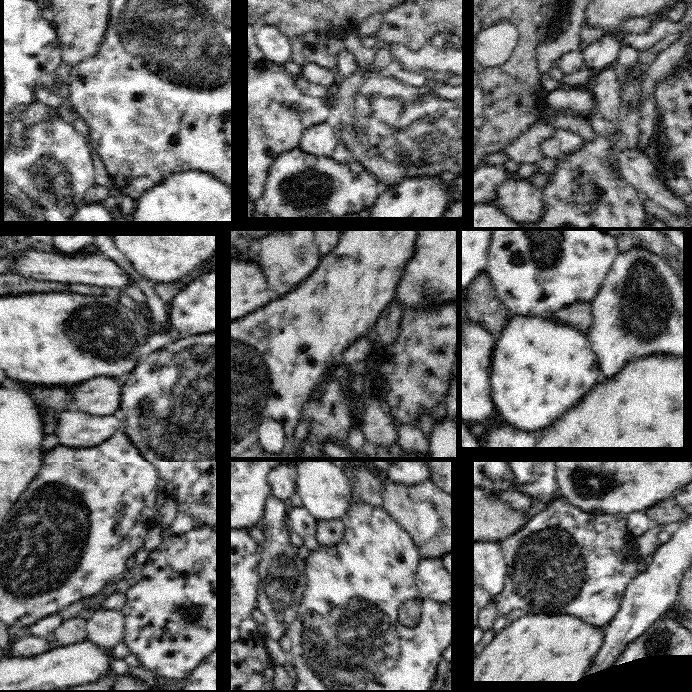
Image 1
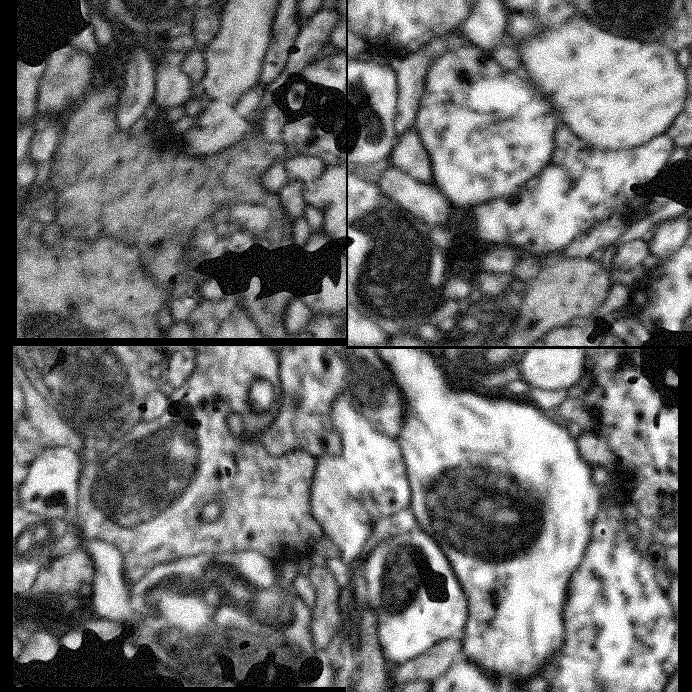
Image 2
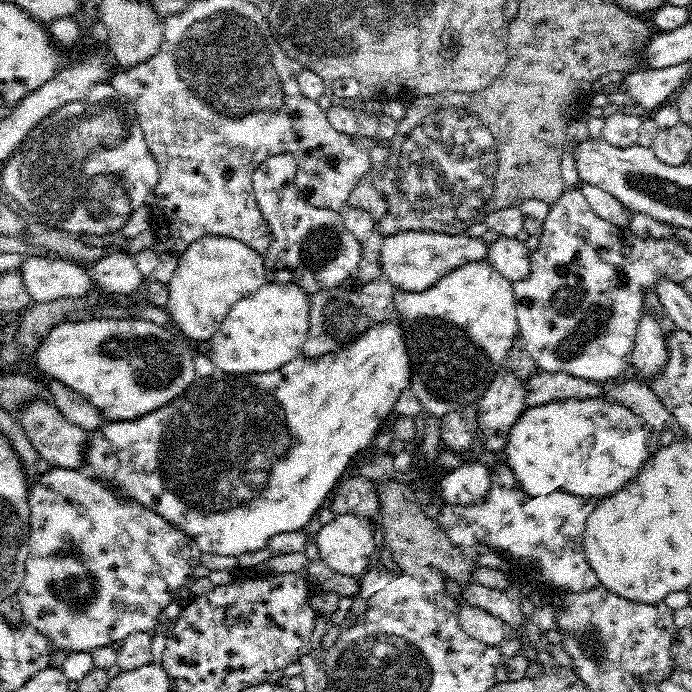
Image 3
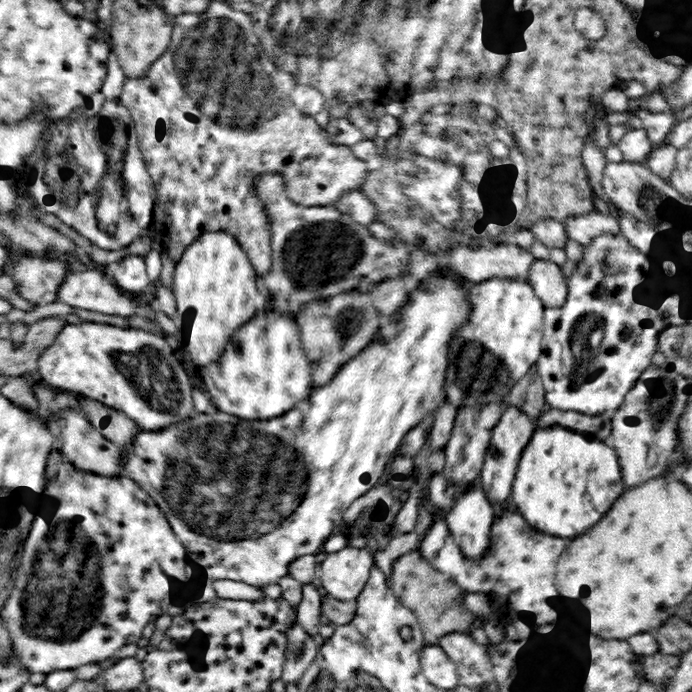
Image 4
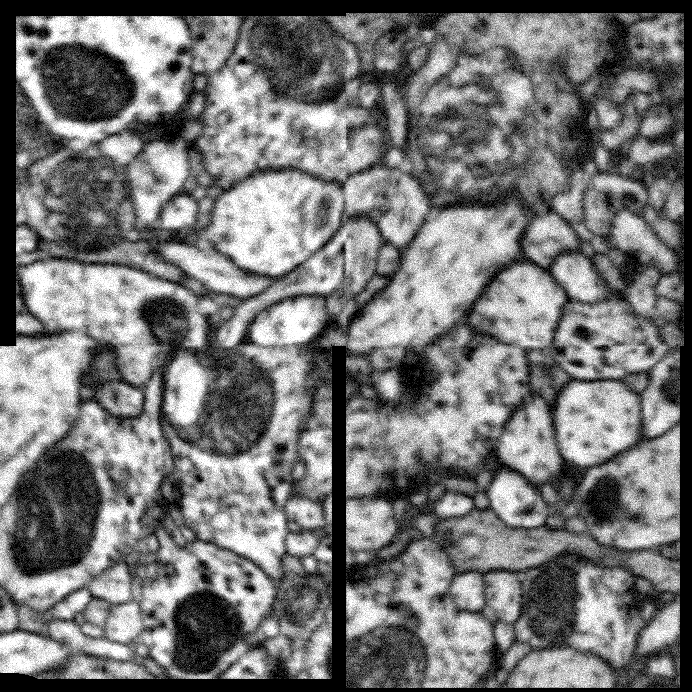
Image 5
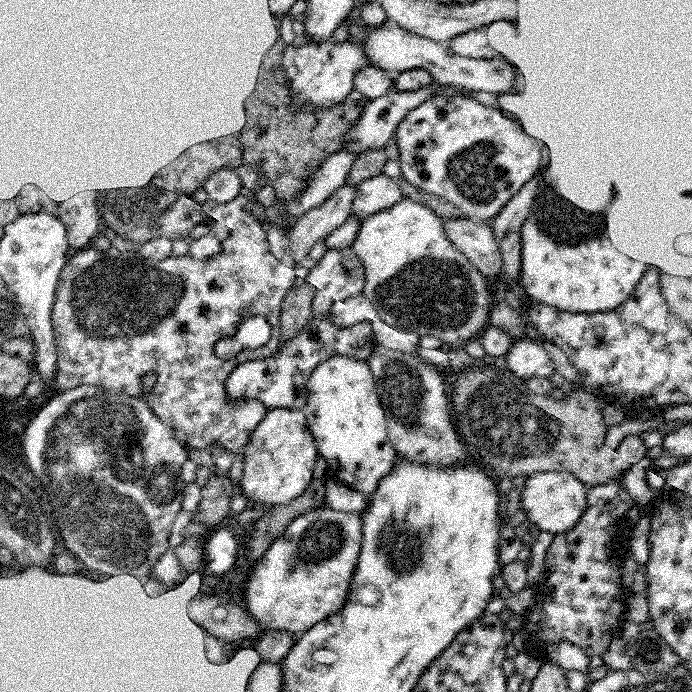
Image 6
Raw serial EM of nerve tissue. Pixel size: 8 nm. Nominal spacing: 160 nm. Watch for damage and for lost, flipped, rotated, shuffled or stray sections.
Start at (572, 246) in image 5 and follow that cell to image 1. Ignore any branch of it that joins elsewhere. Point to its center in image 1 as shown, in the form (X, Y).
(479, 190)

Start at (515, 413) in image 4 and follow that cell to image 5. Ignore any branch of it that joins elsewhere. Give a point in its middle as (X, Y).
(527, 446)

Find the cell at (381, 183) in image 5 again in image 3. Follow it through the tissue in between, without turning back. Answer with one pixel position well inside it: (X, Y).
(311, 247)

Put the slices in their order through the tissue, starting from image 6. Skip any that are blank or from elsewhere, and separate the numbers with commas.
6, 2, 3, 4, 1, 5

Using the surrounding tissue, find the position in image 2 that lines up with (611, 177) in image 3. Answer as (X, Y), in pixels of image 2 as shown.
(238, 79)

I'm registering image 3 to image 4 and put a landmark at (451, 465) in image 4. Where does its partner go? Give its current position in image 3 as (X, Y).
(445, 448)

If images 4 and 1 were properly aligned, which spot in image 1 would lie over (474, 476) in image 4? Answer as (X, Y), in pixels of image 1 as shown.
(435, 388)

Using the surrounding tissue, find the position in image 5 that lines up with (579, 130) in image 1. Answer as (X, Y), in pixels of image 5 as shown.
(629, 199)

